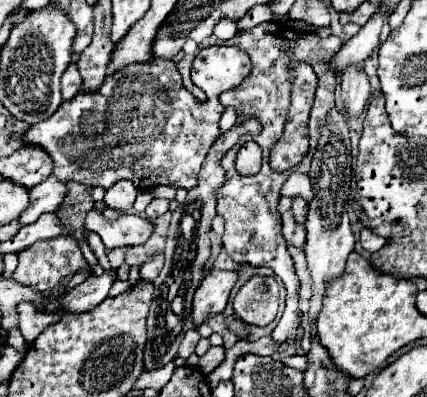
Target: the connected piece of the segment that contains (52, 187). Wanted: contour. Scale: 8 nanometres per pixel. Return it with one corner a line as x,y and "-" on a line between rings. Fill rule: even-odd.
47,177
43,183
39,183
37,187
33,187
29,191
29,207
19,215
19,225
31,225
37,221
39,215
43,215
45,211
57,211
57,207
61,205
63,197
67,193
67,185
63,181
59,181
57,177

